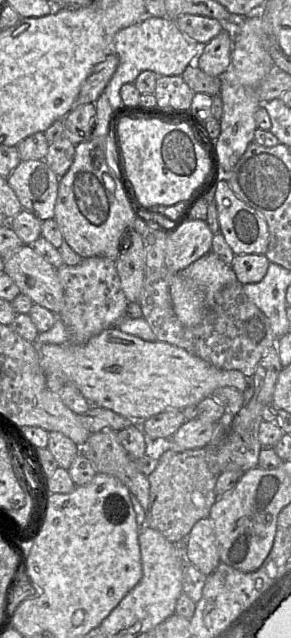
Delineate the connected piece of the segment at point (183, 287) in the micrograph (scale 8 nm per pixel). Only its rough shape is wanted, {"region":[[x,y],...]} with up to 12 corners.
{"region":[[210,251],[170,276],[186,327],[201,323],[214,295],[237,282]]}

